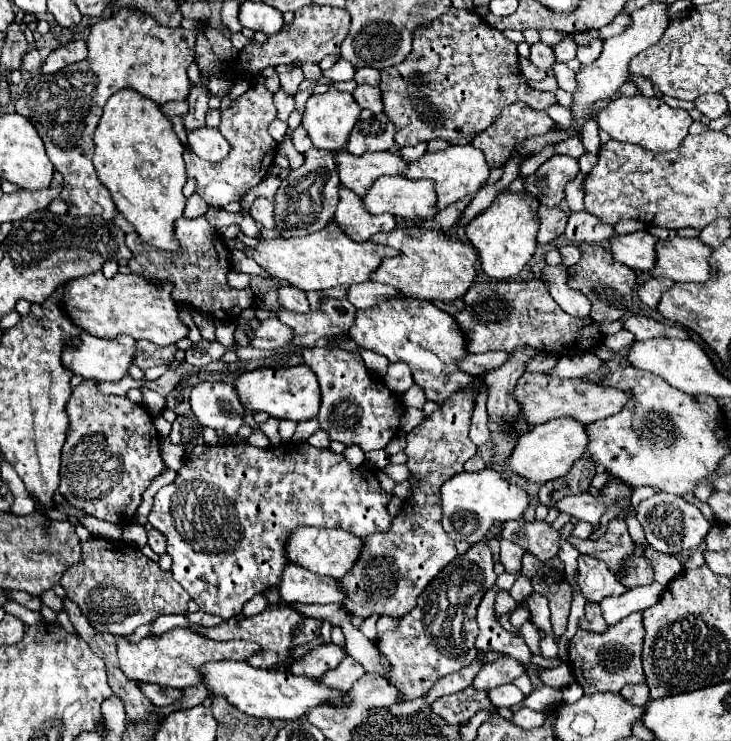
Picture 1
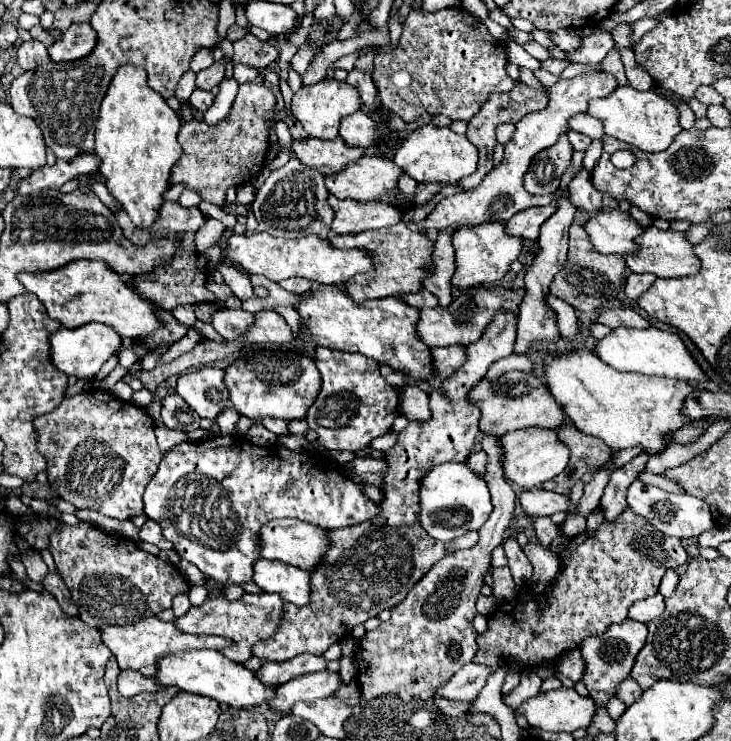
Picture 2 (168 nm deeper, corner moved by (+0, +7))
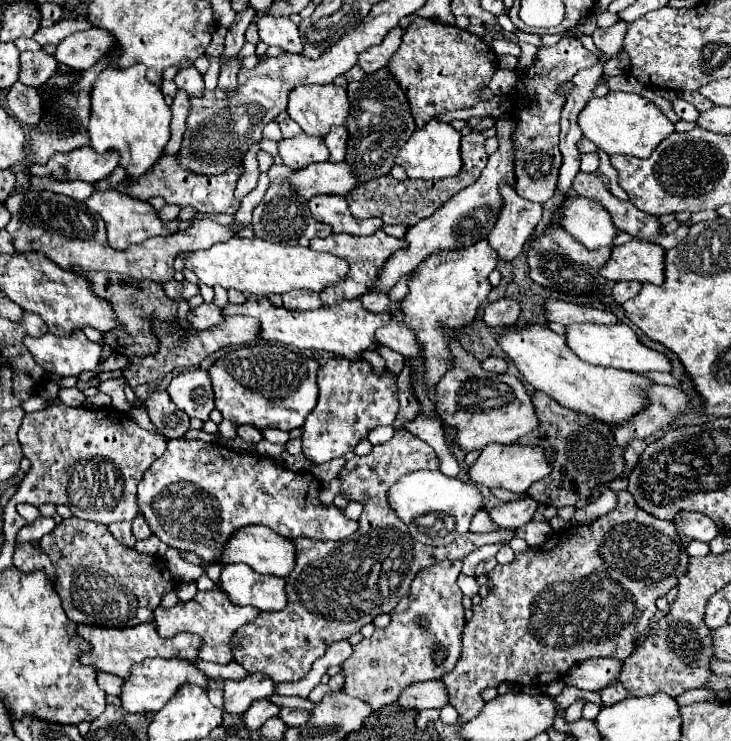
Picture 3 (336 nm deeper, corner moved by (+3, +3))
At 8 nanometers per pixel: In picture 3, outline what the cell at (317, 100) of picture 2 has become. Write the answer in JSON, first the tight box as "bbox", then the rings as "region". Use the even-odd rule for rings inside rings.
{"bbox":[288,84,348,136],"region":[[[336,84],[300,86],[288,96],[288,116],[310,136],[326,136],[332,126],[344,124],[348,116],[346,88]]]}

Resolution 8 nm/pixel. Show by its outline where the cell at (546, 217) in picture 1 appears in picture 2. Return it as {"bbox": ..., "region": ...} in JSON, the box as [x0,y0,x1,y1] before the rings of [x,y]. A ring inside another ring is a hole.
{"bbox":[507,204,557,240],"region":[[[549,204],[545,208],[527,208],[519,214],[515,214],[511,220],[507,220],[507,232],[513,236],[523,236],[525,240],[537,240],[539,238],[539,228],[545,220],[553,216],[557,206]]]}

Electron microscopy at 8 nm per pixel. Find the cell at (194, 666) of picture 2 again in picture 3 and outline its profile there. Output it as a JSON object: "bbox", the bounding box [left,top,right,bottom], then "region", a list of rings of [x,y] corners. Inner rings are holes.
{"bbox":[120,658,208,714],"region":[[[150,658],[142,660],[140,664],[134,664],[130,668],[130,676],[122,682],[122,692],[120,692],[120,704],[124,714],[146,714],[146,712],[158,712],[180,688],[180,684],[190,682],[198,684],[202,688],[208,686],[208,678],[188,660],[164,660],[164,658]]]}

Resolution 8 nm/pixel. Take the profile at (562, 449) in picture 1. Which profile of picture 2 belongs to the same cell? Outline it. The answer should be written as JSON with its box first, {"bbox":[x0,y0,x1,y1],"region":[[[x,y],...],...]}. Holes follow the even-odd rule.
{"bbox":[503,428,567,488],"region":[[[523,428],[515,432],[507,432],[503,436],[503,452],[505,452],[505,476],[509,482],[521,488],[535,488],[543,482],[555,478],[567,468],[567,444],[559,440],[559,432],[553,428]]]}

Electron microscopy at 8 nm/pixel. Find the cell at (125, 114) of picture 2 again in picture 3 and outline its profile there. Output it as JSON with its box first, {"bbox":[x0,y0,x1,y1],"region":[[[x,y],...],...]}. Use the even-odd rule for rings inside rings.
{"bbox":[90,64,170,178],"region":[[[134,64],[128,68],[104,68],[92,84],[90,96],[90,146],[96,152],[118,150],[120,166],[128,170],[128,178],[142,176],[162,156],[170,140],[170,106],[164,102],[160,88],[146,78],[146,66]]]}

